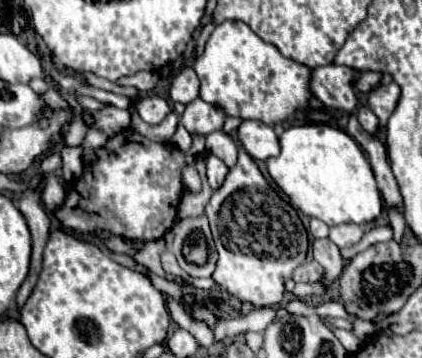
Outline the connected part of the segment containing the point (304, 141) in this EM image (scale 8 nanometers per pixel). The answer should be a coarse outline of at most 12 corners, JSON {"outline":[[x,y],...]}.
{"outline":[[326,123],[290,127],[268,173],[328,227],[382,215],[356,141]]}

